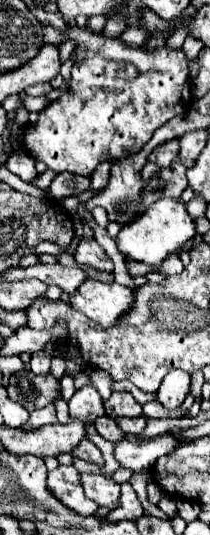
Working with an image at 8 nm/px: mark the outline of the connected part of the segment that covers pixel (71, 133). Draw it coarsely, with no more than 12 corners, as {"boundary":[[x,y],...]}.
{"boundary":[[88,27],[24,149],[88,177],[192,103],[182,49]]}

